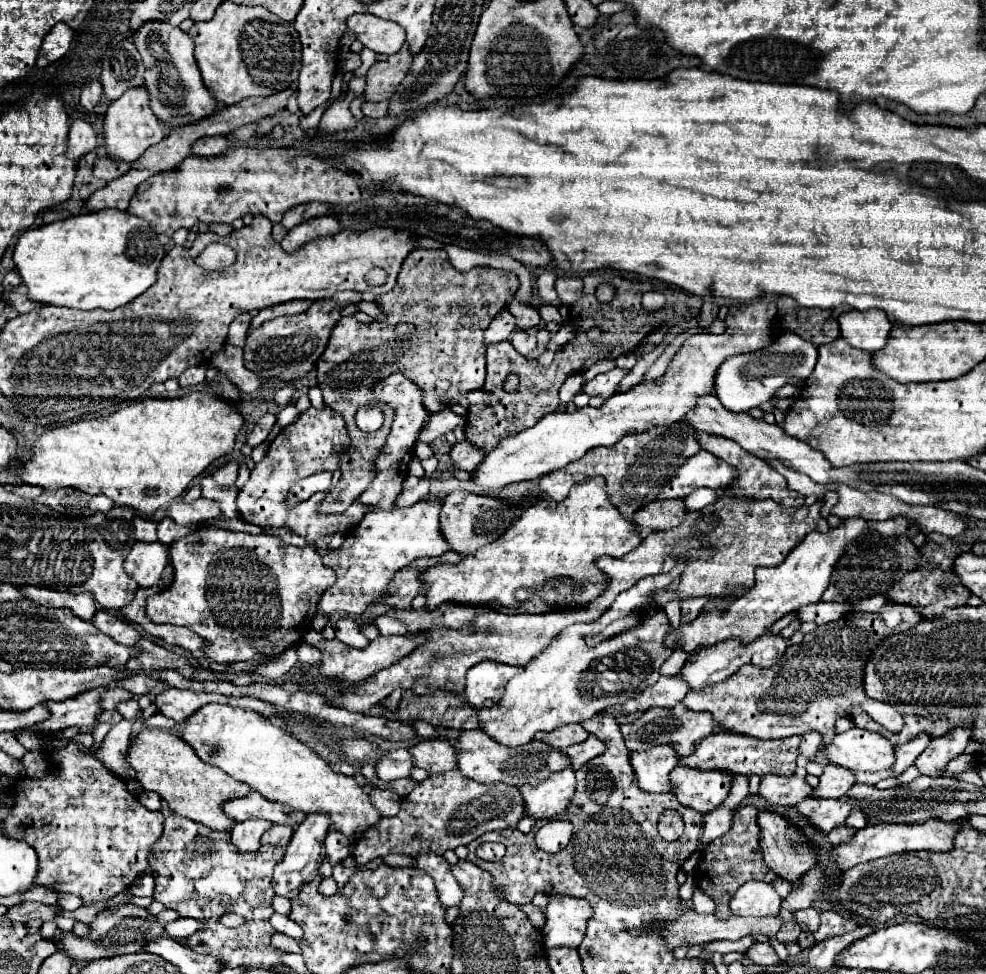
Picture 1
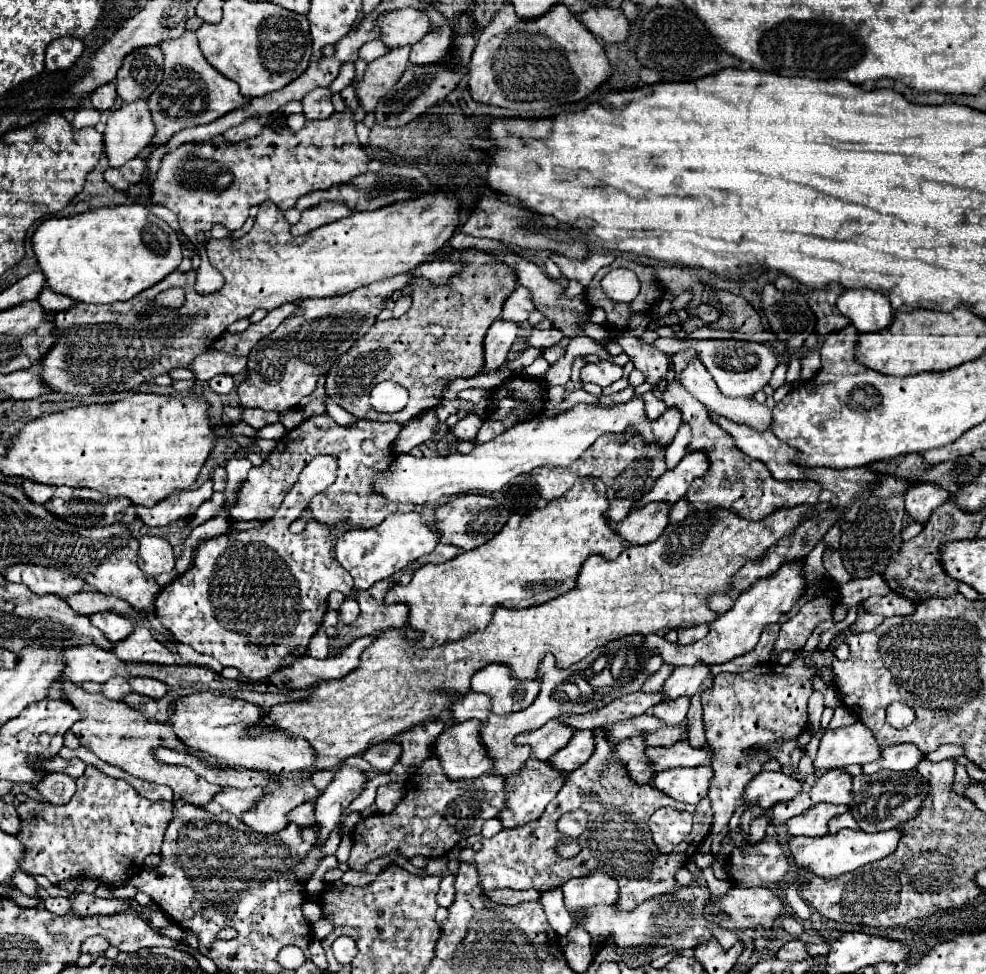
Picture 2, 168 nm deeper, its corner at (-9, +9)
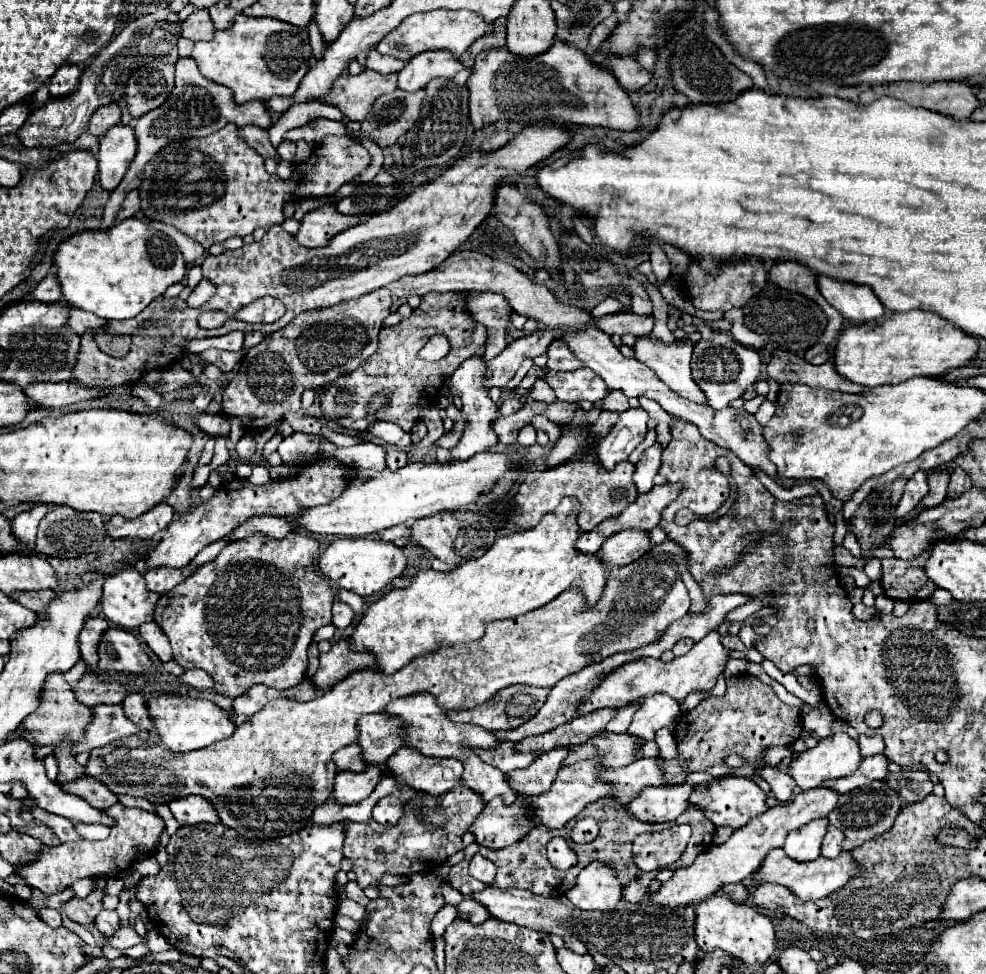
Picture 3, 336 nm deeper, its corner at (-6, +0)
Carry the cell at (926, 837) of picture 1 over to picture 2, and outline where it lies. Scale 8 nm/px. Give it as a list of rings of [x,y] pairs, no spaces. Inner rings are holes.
[[[843,829],[837,835],[825,835],[825,837],[815,837],[815,839],[813,837],[791,837],[789,849],[791,849],[793,863],[801,871],[809,871],[823,879],[835,879],[835,877],[841,877],[843,873],[851,873],[857,867],[863,867],[867,863],[873,863],[873,861],[879,861],[879,859],[891,855],[897,849],[897,843],[899,843],[897,829],[889,829],[889,831],[881,831],[881,833]]]

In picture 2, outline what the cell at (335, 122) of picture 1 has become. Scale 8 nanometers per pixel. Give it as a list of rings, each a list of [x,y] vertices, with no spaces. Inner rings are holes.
[[[347,109],[345,113],[333,113],[325,121],[307,121],[305,127],[295,135],[291,135],[285,125],[277,127],[277,131],[265,125],[259,137],[237,143],[225,141],[223,135],[217,135],[209,141],[195,141],[193,147],[181,145],[163,157],[161,167],[151,185],[151,201],[155,205],[163,205],[173,213],[177,213],[181,231],[191,241],[195,241],[195,235],[199,231],[201,233],[211,231],[215,223],[221,223],[229,231],[241,229],[249,217],[249,209],[265,201],[273,201],[283,211],[291,209],[295,207],[295,201],[301,195],[317,189],[329,189],[333,185],[343,185],[351,181],[355,175],[367,171],[367,163],[371,161],[371,157],[363,151],[355,135],[355,123],[351,117],[353,113]]]

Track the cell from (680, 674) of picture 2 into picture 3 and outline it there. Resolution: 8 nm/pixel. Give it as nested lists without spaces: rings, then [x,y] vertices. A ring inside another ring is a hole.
[[[654,694],[646,698],[640,706],[640,710],[634,714],[634,720],[628,728],[630,734],[642,738],[642,742],[654,740],[654,734],[658,728],[676,728],[678,716],[680,716],[680,702],[676,698],[670,698],[668,694]]]

